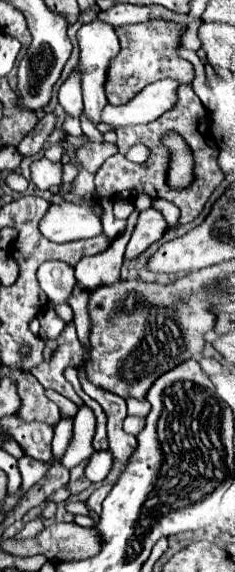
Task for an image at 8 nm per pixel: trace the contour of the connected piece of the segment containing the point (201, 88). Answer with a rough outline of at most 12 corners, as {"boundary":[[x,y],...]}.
{"boundary":[[179,47],[177,53],[189,59],[195,69],[191,85],[196,95],[209,107],[211,91],[204,63],[194,51]]}

